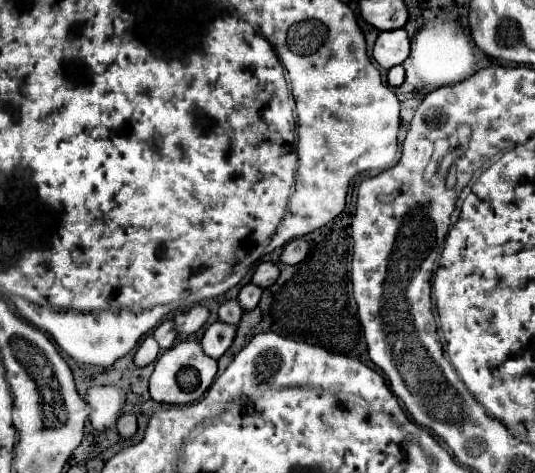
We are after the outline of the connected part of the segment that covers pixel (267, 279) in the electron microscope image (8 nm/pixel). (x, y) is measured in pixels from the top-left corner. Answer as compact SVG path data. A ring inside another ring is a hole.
M265 261L265 263L259 263L259 265L257 265L251 281L253 281L255 285L267 289L267 287L271 287L277 279L279 279L279 267L277 267L275 263L271 263L271 261Z

